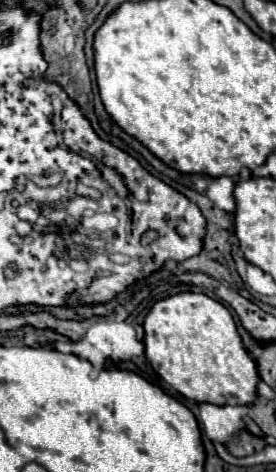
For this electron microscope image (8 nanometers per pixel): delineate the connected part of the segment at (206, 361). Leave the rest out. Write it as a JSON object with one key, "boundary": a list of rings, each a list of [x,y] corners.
{"boundary":[[[204,293],[172,295],[168,299],[154,303],[150,313],[146,315],[144,331],[146,331],[144,345],[148,363],[168,385],[172,385],[186,399],[212,405],[252,405],[256,401],[260,381],[258,367],[242,343],[232,313],[220,301]]]}

